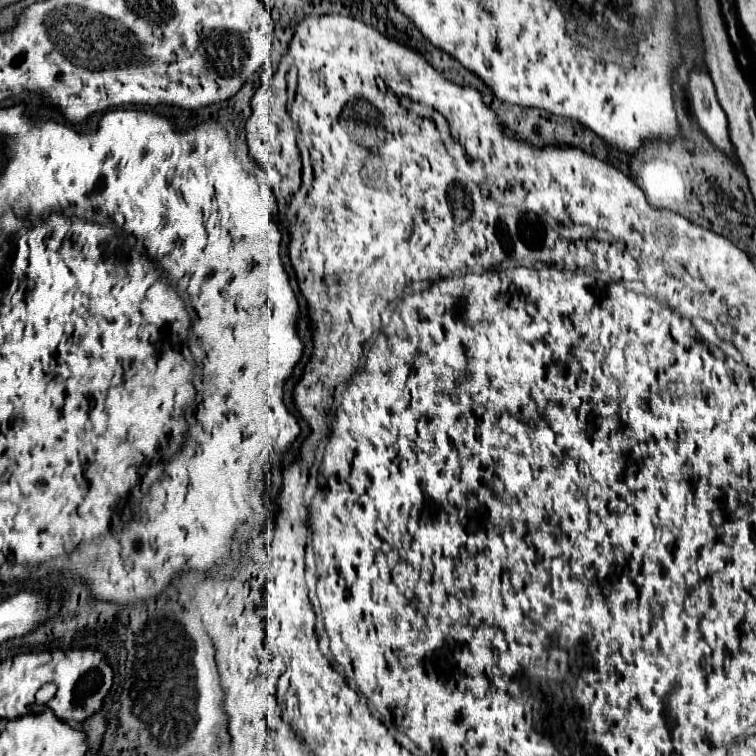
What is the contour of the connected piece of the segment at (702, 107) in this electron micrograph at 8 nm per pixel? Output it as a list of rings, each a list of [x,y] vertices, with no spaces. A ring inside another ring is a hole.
[[[707,70],[691,72],[689,92],[691,92],[691,104],[699,120],[699,126],[719,150],[725,150],[725,154],[731,156],[733,146],[727,132],[727,116],[723,114],[723,108],[717,102],[715,88]]]

